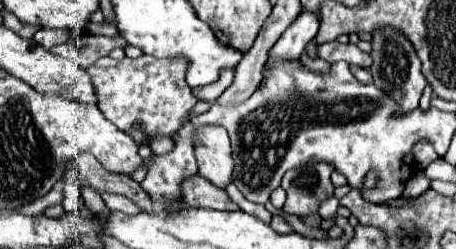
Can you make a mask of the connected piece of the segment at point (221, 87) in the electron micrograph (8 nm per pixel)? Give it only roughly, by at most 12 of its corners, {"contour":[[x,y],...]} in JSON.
{"contour":[[225,69],[221,81],[193,87],[199,101],[215,103],[233,81],[235,69]]}

